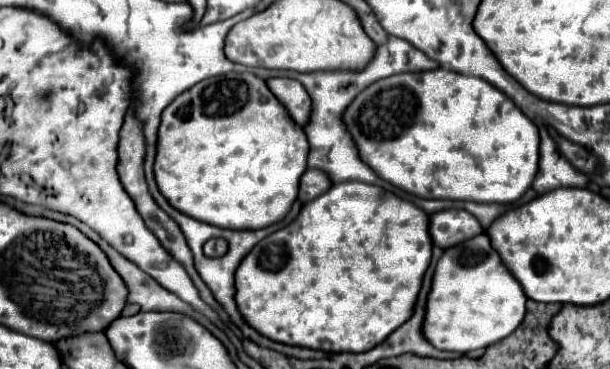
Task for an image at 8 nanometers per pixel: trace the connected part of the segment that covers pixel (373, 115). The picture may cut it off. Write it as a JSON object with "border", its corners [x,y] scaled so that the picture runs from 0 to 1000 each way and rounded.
{"border":[[[711,187],[623,214],[593,247],[564,317],[590,425],[620,480],[695,539],[751,539],[777,550],[843,550],[869,512],[885,431],[882,344],[800,220],[774,203]]]}

